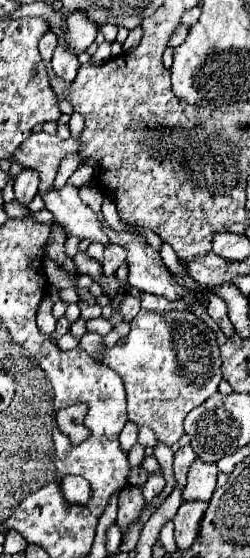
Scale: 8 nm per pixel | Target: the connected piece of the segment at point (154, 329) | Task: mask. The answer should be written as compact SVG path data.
M139 310L139 314L131 320L131 332L125 338L125 344L107 348L103 354L103 364L113 368L125 382L127 390L127 414L129 420L137 426L149 426L157 438L173 446L183 436L183 420L185 416L201 406L209 396L217 392L221 374L221 356L215 340L215 332L193 312L173 310L173 312L147 312Z

